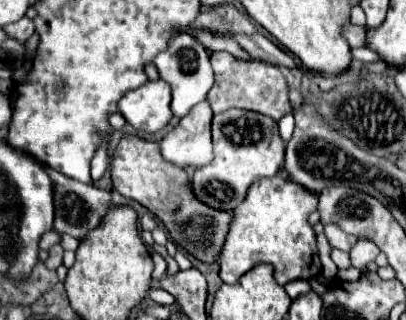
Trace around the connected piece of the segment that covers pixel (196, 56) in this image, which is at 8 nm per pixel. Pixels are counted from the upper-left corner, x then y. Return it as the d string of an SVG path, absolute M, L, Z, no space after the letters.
M187 33L179 35L179 39L173 39L171 47L167 51L159 53L153 63L157 65L161 79L165 79L171 85L171 91L173 91L171 111L175 117L187 115L195 103L199 103L207 97L207 93L213 85L213 69L209 63L207 49L199 41L195 41L195 37L191 37Z

